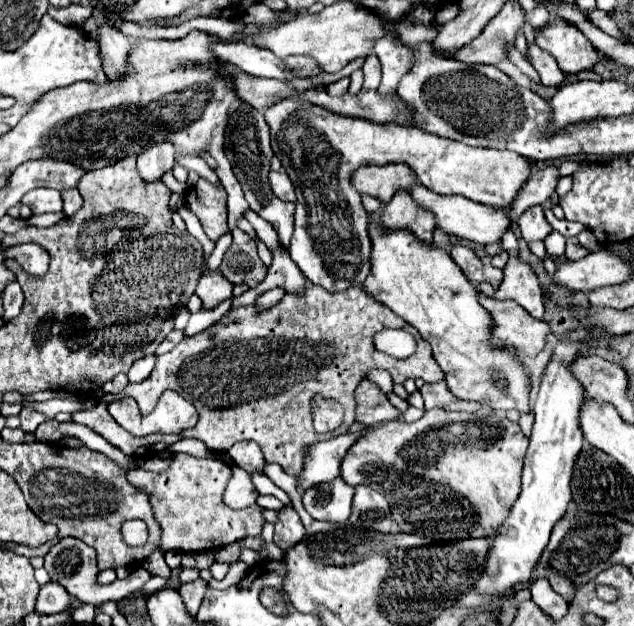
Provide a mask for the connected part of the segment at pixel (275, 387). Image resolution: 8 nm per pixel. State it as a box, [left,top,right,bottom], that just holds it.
[71,284,445,478]

